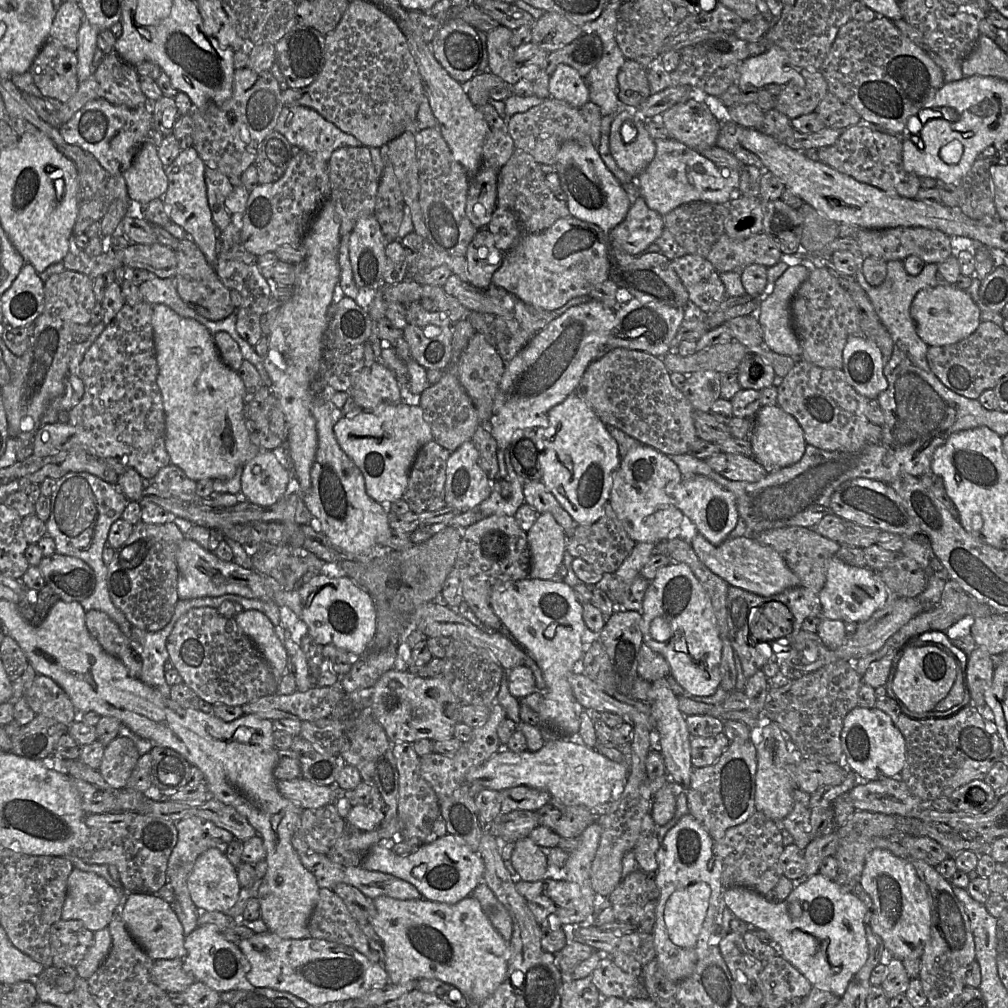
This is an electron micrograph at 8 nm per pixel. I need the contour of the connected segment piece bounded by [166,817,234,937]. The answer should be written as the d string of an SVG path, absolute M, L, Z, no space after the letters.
M200 817L182 819L175 824L177 828L177 843L168 859L166 883L169 884L173 892L171 907L181 923L184 936L186 937L198 926L197 919L200 913L200 910L191 900L187 885L187 881L192 872L195 861L209 848L216 848L225 854L227 847L234 839L234 836L232 833L218 827L213 822Z

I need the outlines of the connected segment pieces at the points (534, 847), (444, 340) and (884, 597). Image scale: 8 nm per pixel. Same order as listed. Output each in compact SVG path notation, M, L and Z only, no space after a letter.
M530 837L515 842L511 862L521 880L536 882L544 879L547 870L547 858L542 848Z
M420 301L405 305L407 325L403 337L407 341L412 358L426 370L445 370L451 361L453 322L442 311L426 311Z
M833 555L828 562L825 584L819 592L821 618L860 623L885 607L891 600L885 583L878 572L867 567L851 566Z

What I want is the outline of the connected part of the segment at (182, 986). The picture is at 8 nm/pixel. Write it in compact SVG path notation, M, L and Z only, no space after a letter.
M182 958L154 960L150 978L167 993L183 993L195 982L195 978L184 970L183 964Z

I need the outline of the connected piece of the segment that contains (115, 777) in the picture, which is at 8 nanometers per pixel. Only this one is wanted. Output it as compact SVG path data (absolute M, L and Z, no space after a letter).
M118 736L105 747L97 770L111 790L120 790L126 787L139 758L139 752L133 741Z

